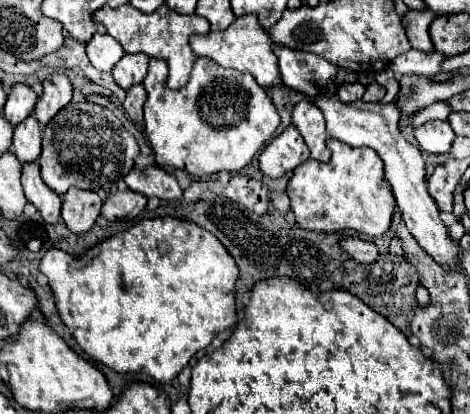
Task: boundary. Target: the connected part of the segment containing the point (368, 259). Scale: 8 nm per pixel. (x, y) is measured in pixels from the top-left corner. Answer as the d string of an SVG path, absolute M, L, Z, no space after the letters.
M345 236L345 238L339 240L339 246L341 246L351 258L355 258L355 260L361 262L361 264L371 264L371 262L375 262L375 258L379 256L375 244L369 242L369 240L361 240L359 236Z

